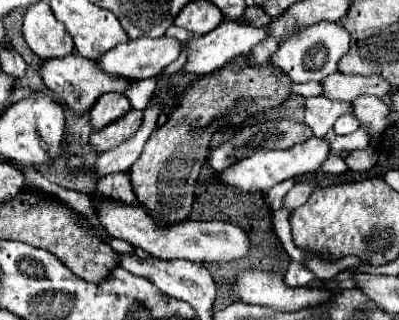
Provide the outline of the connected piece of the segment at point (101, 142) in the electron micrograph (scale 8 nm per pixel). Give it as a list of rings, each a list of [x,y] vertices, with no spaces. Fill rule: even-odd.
[[[130,109],[124,117],[120,117],[118,121],[106,125],[104,129],[100,131],[94,131],[90,133],[90,143],[92,147],[102,153],[102,151],[108,151],[116,145],[120,145],[124,139],[128,139],[128,135],[132,135],[132,131],[136,131],[136,127],[140,127],[140,115],[142,111],[136,111],[136,109]]]

